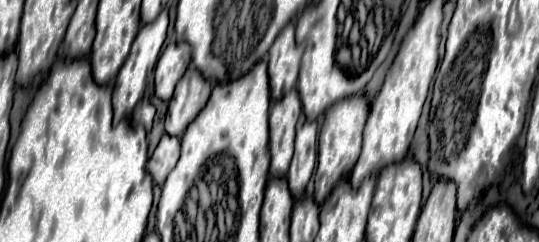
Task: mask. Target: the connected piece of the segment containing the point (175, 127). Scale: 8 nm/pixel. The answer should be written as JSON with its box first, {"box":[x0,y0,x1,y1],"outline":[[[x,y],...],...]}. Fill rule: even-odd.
{"box":[166,67,212,137],"outline":[[[188,67],[186,75],[176,85],[174,97],[166,113],[166,133],[182,137],[186,127],[198,117],[198,113],[208,103],[212,83],[202,77],[196,67]]]}

